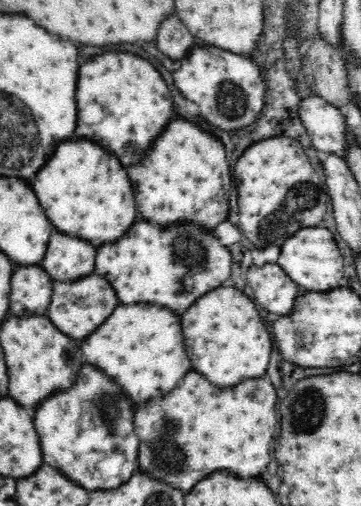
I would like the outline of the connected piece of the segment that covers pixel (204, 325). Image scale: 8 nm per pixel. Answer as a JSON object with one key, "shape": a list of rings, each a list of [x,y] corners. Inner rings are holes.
{"shape":[[[234,286],[219,287],[200,297],[182,315],[182,331],[192,369],[217,388],[233,388],[248,377],[262,377],[266,373],[272,353],[270,333],[254,302]]]}

